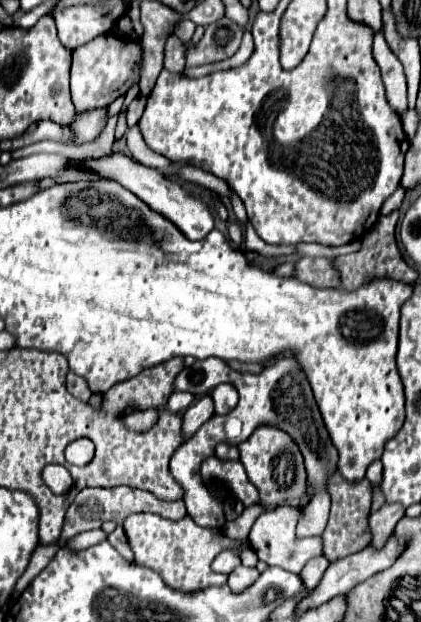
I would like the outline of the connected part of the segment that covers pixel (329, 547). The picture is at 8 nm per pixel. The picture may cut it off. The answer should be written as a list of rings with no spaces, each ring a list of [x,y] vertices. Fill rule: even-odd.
[[[335,473],[327,481],[327,493],[331,495],[331,515],[321,539],[323,539],[323,557],[333,563],[337,559],[343,559],[347,555],[365,549],[371,543],[371,531],[369,531],[371,483],[367,479],[351,483],[343,479],[341,473]]]

